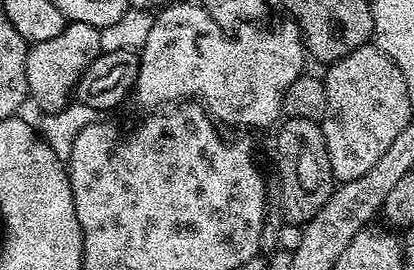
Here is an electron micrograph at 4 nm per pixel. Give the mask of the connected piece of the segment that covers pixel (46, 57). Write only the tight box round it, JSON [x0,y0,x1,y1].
[26,22,102,111]

